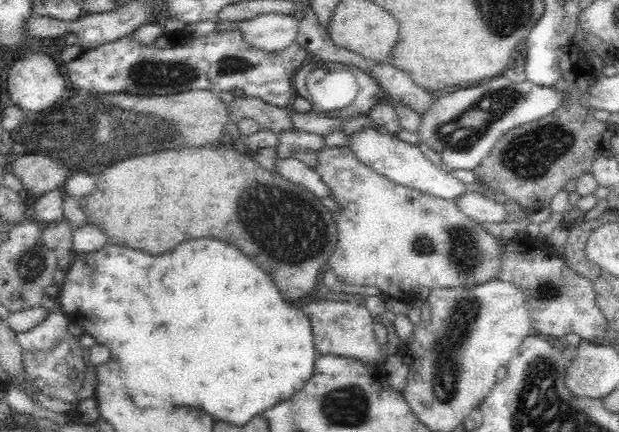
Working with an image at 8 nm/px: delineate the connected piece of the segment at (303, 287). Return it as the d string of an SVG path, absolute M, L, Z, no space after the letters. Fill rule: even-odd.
M184 146L180 149L163 150L120 160L120 162L111 164L108 168L105 168L99 175L95 175L94 190L90 194L82 196L79 199L79 203L84 211L87 222L101 228L106 235L108 243L128 246L128 248L134 248L134 250L142 250L146 254L164 254L170 248L174 248L180 242L190 240L190 238L212 236L212 238L224 240L224 242L240 248L250 260L254 260L254 264L258 264L274 280L274 284L276 284L276 288L280 291L280 295L282 295L282 299L284 300L296 300L296 298L300 298L304 294L310 294L314 290L316 282L320 282L321 280L322 271L326 267L326 262L334 253L334 248L338 244L338 239L336 239L336 223L334 223L332 215L330 215L330 210L322 205L320 197L302 189L300 185L290 183L290 181L284 179L277 171L269 172L264 169L251 153L236 152L234 148Z

